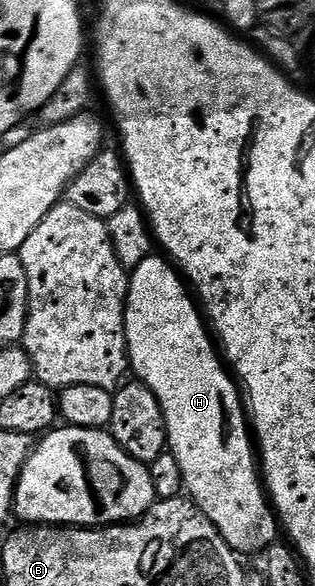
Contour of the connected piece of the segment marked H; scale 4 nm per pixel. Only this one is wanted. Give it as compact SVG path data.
M149 255L147 261L132 268L129 276L129 296L125 302L125 336L132 374L137 374L134 376L145 383L151 393L155 393L163 409L165 428L169 434L167 447L172 451L175 461L179 461L179 469L183 469L188 498L214 523L217 532L234 551L242 556L249 555L252 551L268 552L278 542L279 519L259 478L259 463L255 458L255 443L251 438L242 392L234 376L227 370L194 296L185 292L186 284L182 276L168 258L160 259L159 255Z

